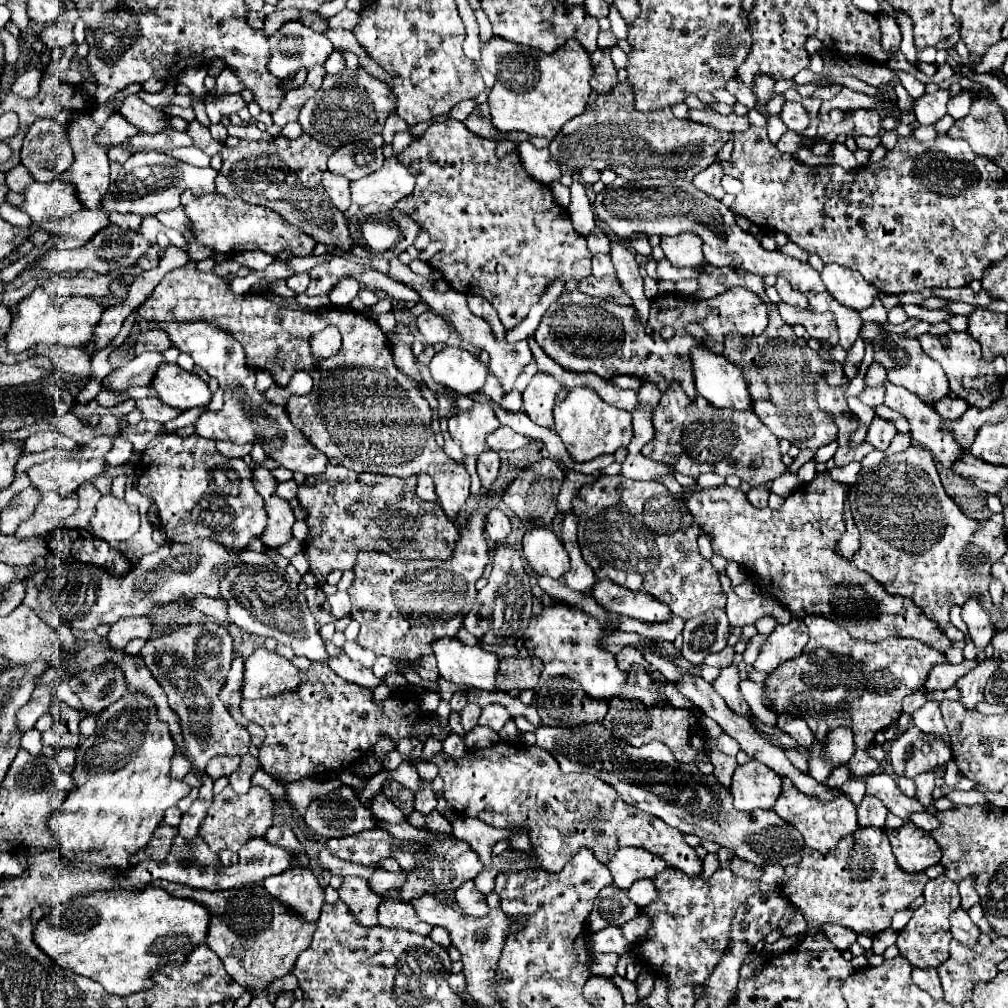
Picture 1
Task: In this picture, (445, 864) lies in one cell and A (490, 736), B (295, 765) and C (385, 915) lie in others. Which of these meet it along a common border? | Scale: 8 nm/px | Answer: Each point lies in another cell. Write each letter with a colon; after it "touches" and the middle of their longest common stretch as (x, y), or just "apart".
A: apart
B: apart
C: touches (395, 898)

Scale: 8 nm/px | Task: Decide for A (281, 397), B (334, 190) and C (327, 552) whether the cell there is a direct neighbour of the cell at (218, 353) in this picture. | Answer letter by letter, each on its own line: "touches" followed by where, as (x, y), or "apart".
A: touches (273, 401)
B: apart
C: touches (321, 471)

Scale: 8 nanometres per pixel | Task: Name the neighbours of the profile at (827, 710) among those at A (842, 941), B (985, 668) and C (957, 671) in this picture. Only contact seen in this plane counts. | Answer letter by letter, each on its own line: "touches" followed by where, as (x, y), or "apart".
A: apart
B: apart
C: touches (930, 672)

